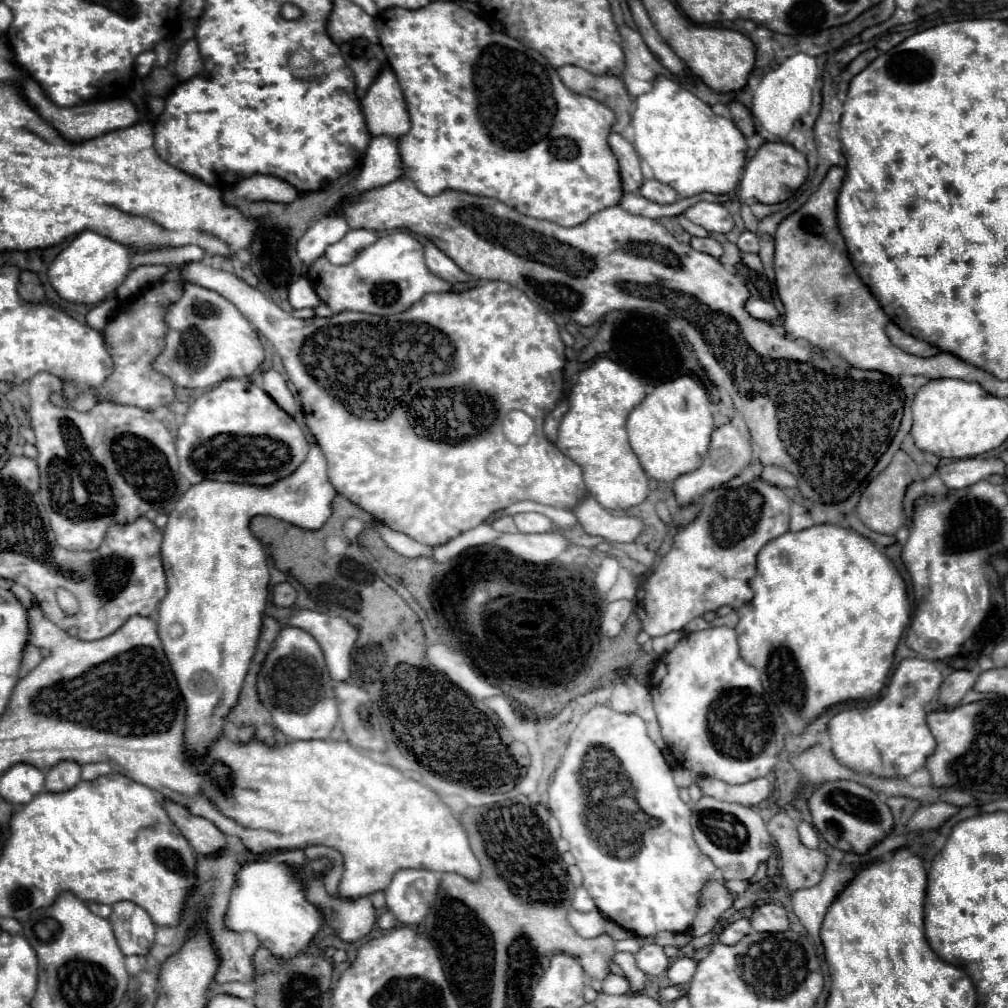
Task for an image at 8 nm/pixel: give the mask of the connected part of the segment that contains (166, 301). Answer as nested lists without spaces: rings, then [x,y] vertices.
[[[175,281],[157,283],[145,293],[141,293],[137,299],[133,299],[125,309],[121,309],[109,321],[109,325],[103,329],[103,339],[113,359],[113,373],[107,377],[107,381],[101,385],[99,391],[93,391],[97,395],[97,401],[133,405],[145,411],[155,411],[175,401],[173,381],[153,369],[153,359],[165,347],[165,335],[169,329],[165,323],[165,311],[171,303],[175,303],[181,297],[183,289],[185,283],[175,283]]]

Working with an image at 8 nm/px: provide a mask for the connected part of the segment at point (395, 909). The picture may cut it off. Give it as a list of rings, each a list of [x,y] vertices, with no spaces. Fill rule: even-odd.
[[[401,869],[385,889],[387,909],[403,925],[419,925],[435,903],[439,875],[425,869]]]

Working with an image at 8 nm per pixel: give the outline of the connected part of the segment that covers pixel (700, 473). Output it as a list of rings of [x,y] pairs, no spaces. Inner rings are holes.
[[[715,418],[715,425],[717,429],[713,431],[711,435],[711,447],[709,447],[709,455],[707,459],[703,461],[703,465],[691,473],[685,473],[681,477],[677,477],[671,485],[673,489],[673,497],[677,501],[677,505],[689,505],[695,501],[695,497],[701,497],[703,493],[707,493],[709,489],[719,489],[725,481],[741,475],[741,471],[753,461],[753,445],[749,439],[751,437],[746,437],[745,428],[740,428],[742,433],[737,432],[735,435],[735,429],[727,425],[721,425],[719,427],[719,418]]]

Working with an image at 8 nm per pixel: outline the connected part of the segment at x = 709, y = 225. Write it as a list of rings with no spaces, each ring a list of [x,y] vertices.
[[[697,201],[695,205],[691,205],[689,209],[683,211],[683,215],[687,219],[691,219],[693,223],[701,225],[707,231],[715,231],[715,233],[727,233],[733,229],[733,219],[729,215],[729,211],[719,205],[719,203],[711,203],[711,201]]]

